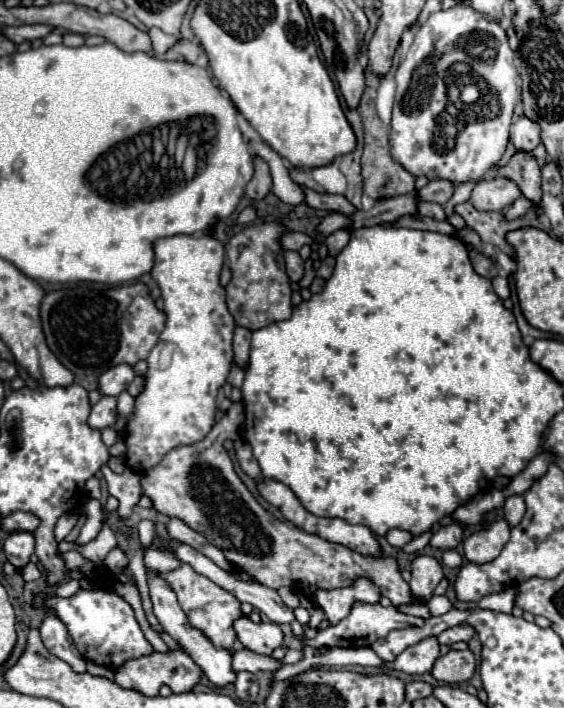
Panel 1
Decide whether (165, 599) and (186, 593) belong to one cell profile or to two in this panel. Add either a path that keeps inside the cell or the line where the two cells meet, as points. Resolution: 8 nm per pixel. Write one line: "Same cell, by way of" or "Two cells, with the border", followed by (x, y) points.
Two cells, with the border (158, 573), (174, 589), (179, 606), (187, 615), (188, 623), (193, 628), (198, 628), (203, 632), (216, 647), (233, 651)

